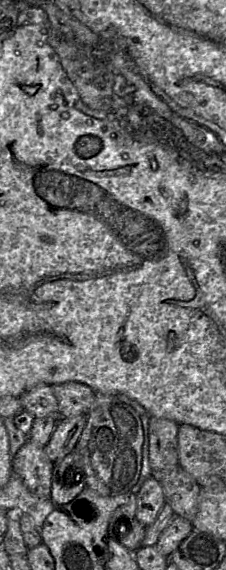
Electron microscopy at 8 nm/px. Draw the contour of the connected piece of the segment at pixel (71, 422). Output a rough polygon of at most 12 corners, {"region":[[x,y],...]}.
{"region":[[86,416],[59,418],[45,446],[56,463],[72,452]]}

